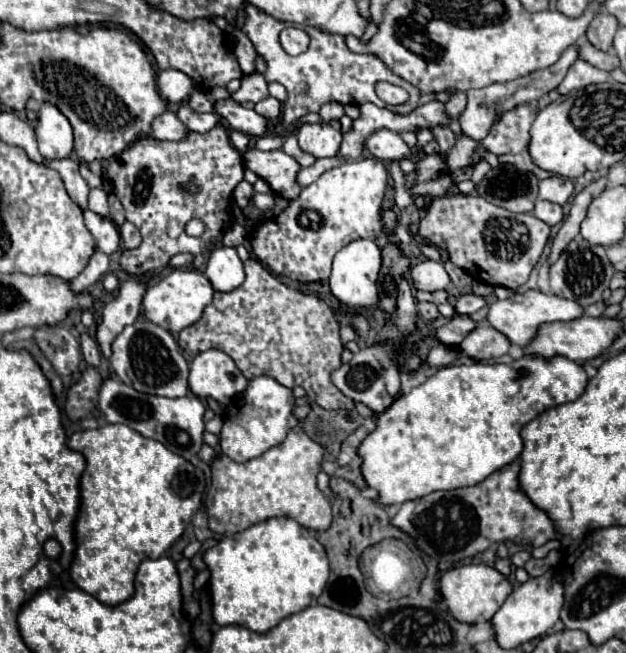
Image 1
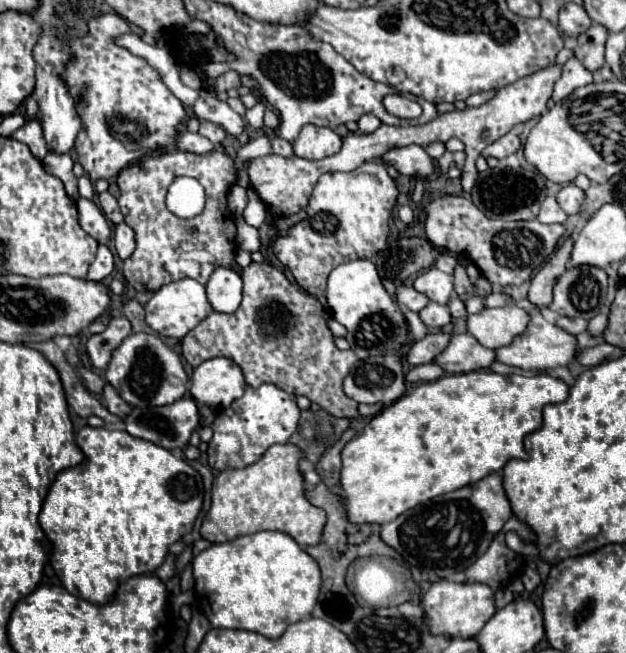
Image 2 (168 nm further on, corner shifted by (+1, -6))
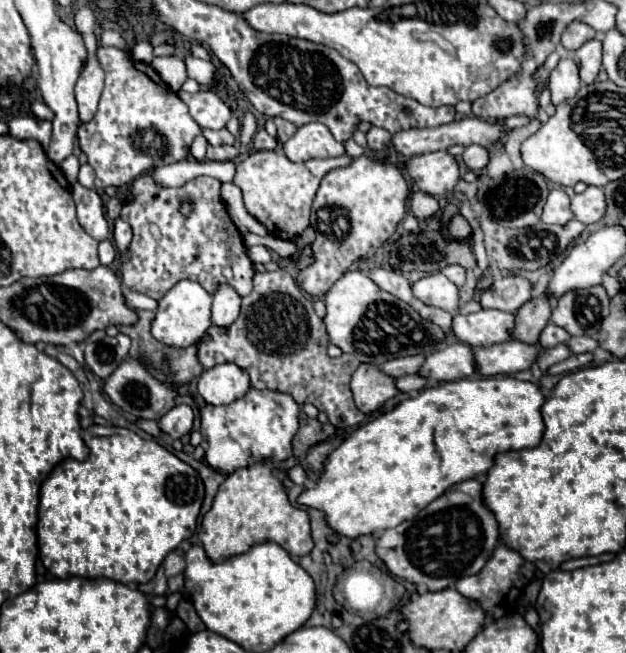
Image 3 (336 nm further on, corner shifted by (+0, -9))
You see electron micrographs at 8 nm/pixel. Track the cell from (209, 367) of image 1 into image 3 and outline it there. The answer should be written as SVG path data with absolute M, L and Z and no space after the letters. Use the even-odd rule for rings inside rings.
M235 363L215 365L199 377L199 393L211 405L229 405L249 389L249 375Z

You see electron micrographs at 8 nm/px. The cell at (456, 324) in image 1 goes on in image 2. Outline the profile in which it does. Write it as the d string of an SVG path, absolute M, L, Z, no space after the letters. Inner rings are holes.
M434 332L434 334L426 334L422 340L418 342L412 342L408 352L406 352L406 360L414 366L420 366L420 364L428 364L432 362L444 348L446 344L450 342L450 336L448 332Z

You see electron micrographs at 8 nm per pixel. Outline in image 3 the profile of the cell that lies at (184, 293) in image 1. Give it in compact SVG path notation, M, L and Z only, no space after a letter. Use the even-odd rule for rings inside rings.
M179 281L165 297L159 299L159 309L151 327L155 339L173 345L173 347L189 347L199 343L199 339L211 327L211 301L213 297L195 281Z

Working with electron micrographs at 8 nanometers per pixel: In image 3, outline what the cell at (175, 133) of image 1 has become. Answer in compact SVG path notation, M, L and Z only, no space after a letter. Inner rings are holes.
M207 145L207 159L209 161L233 161L237 159L241 153L235 145L219 145L219 147L213 147L213 145Z

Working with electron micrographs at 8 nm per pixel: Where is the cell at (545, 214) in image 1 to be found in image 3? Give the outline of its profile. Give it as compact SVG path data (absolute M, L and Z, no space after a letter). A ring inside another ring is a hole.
M553 189L547 197L547 203L543 207L543 215L541 221L543 223L555 223L555 225L565 225L573 219L571 213L571 201L569 195L563 189Z

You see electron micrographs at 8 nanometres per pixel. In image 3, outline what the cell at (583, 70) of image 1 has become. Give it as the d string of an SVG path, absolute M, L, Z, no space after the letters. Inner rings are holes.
M561 59L559 65L551 71L549 75L549 91L551 91L551 101L553 105L559 105L565 99L575 97L579 91L579 69L571 59Z

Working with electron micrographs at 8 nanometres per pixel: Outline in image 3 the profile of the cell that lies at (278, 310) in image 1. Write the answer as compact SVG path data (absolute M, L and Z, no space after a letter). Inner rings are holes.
M279 269L257 273L253 291L243 297L241 315L231 327L213 325L199 341L199 361L205 369L221 363L235 363L251 375L255 389L283 391L291 395L299 407L313 403L327 413L333 427L353 427L365 419L355 407L349 381L359 361L353 355L331 359L327 355L329 339L321 317L313 309L313 301L303 295L295 279Z

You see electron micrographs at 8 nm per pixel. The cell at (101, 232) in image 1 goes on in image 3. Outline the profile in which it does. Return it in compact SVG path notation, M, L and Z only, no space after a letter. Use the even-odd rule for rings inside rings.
M73 183L73 201L77 205L77 221L97 241L109 239L109 225L103 213L103 201L95 189Z

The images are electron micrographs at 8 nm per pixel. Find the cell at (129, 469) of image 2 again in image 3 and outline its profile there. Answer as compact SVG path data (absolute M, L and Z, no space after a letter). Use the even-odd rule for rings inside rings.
M91 425L83 431L83 441L89 447L89 457L85 461L61 461L41 485L37 522L39 557L59 579L105 577L125 585L147 583L155 577L165 555L195 533L203 503L203 481L191 465L177 459L159 443L145 441L129 429Z

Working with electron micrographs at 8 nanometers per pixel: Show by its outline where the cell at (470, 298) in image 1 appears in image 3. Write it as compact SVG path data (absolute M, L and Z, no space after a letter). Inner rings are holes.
M519 275L499 277L487 291L481 293L479 303L483 309L499 309L507 313L515 313L523 303L531 299L533 285Z

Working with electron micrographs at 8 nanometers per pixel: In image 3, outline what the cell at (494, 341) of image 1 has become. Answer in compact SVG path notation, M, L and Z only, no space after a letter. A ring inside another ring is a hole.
M465 343L447 345L441 351L427 355L419 375L427 381L455 381L475 375L473 351Z

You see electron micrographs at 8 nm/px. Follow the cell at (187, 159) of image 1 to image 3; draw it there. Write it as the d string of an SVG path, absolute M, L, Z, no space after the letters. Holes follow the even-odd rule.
M149 175L133 181L133 201L121 209L121 219L133 227L133 241L127 253L121 255L121 277L131 291L161 299L175 283L191 279L211 295L223 283L231 285L241 297L251 293L253 263L223 205L219 189L221 181L213 177L195 177L179 189L159 187ZM185 201L193 203L193 211L187 217L181 213L181 203Z

